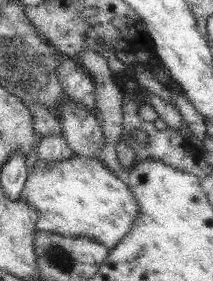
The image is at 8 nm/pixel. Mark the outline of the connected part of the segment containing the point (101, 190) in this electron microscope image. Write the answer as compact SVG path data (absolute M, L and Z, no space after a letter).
M76 154L63 161L49 161L47 165L38 160L29 167L19 199L41 215L36 224L38 231L82 236L101 243L109 251L131 231L139 213L135 196L119 176L113 174L101 160Z

